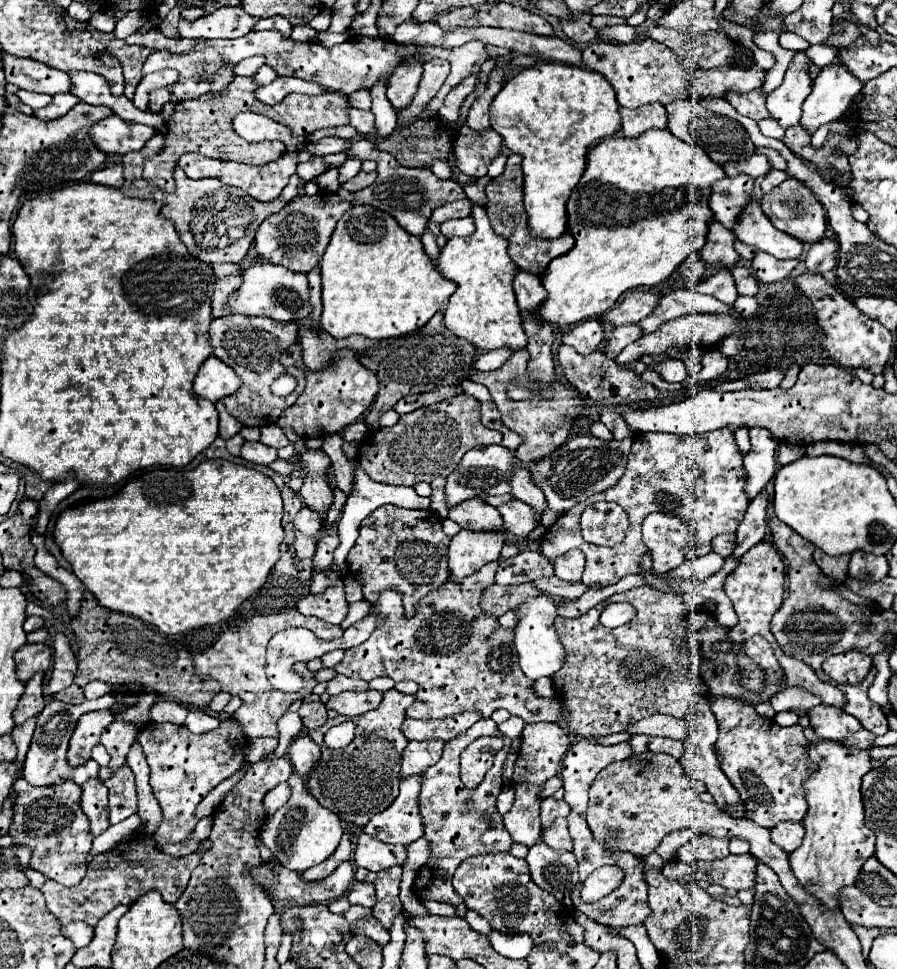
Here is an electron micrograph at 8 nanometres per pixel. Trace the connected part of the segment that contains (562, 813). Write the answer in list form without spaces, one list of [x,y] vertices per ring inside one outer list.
[[[546,797],[540,805],[540,817],[542,817],[542,827],[550,827],[550,823],[556,817],[566,817],[570,813],[570,805],[564,799],[554,799]]]

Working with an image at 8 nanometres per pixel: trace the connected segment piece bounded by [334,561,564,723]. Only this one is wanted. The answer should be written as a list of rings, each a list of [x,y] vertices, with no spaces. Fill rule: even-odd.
[[[488,563],[482,571],[476,571],[470,577],[458,581],[446,581],[442,587],[430,591],[424,599],[418,601],[414,617],[402,617],[398,623],[386,621],[378,623],[370,639],[358,647],[352,647],[344,653],[344,659],[334,667],[336,673],[372,681],[374,677],[390,677],[394,681],[416,681],[418,693],[414,705],[408,707],[406,715],[412,719],[444,719],[462,711],[482,711],[484,717],[490,717],[496,709],[508,709],[512,715],[524,719],[524,723],[558,723],[564,711],[560,697],[538,697],[534,691],[534,681],[528,679],[518,667],[518,655],[514,649],[514,629],[506,629],[498,623],[498,617],[488,615],[480,607],[480,595],[486,587],[494,583],[498,563]]]

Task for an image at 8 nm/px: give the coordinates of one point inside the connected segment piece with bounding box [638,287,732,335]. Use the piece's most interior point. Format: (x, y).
(686, 300)

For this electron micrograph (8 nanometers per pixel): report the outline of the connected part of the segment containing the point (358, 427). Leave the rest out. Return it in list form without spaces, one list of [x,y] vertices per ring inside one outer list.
[[[362,421],[352,423],[350,427],[344,429],[342,437],[344,437],[344,441],[360,441],[364,437],[364,423]]]

